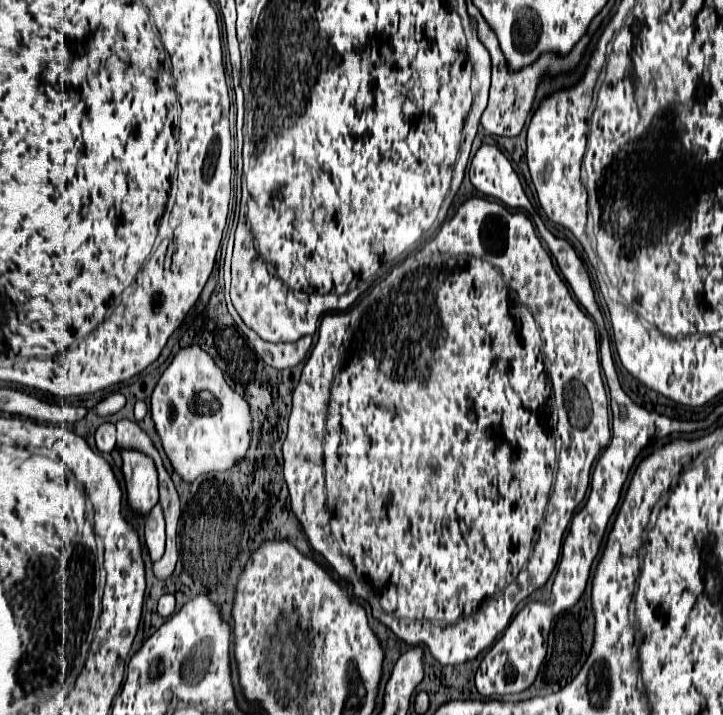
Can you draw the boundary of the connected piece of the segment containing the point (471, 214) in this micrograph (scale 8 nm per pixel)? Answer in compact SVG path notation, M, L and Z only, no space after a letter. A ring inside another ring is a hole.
M479 197L465 201L453 219L443 223L435 239L431 239L415 255L409 255L401 265L393 267L393 271L369 293L365 293L349 311L323 316L317 345L306 360L299 385L293 391L289 431L283 443L285 481L291 493L291 509L303 525L313 551L323 555L337 575L351 583L353 595L371 605L375 619L389 627L395 637L405 641L409 647L423 645L429 649L433 659L441 665L461 665L493 645L493 641L509 625L515 607L533 591L543 587L551 577L561 555L563 535L589 489L592 467L611 439L609 399L601 379L597 327L593 319L579 309L565 281L557 275L549 253L543 249L537 231L533 229L533 223L519 211L511 211L497 201ZM551 383L553 397L563 401L563 407L555 413L555 423L551 413ZM555 433L559 433L563 443L559 459ZM553 499L555 507L549 509ZM349 563L355 565L355 573L349 573Z

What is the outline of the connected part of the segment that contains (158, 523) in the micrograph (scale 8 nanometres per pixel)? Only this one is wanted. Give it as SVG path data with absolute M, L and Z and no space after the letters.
M159 505L151 509L145 521L145 543L151 555L151 561L159 561L165 551L165 521L163 521L163 511Z

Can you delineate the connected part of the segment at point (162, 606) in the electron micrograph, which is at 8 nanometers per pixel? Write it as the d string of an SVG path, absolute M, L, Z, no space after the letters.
M163 595L157 603L157 613L161 617L169 617L169 615L173 615L173 611L175 611L175 597L173 595Z

